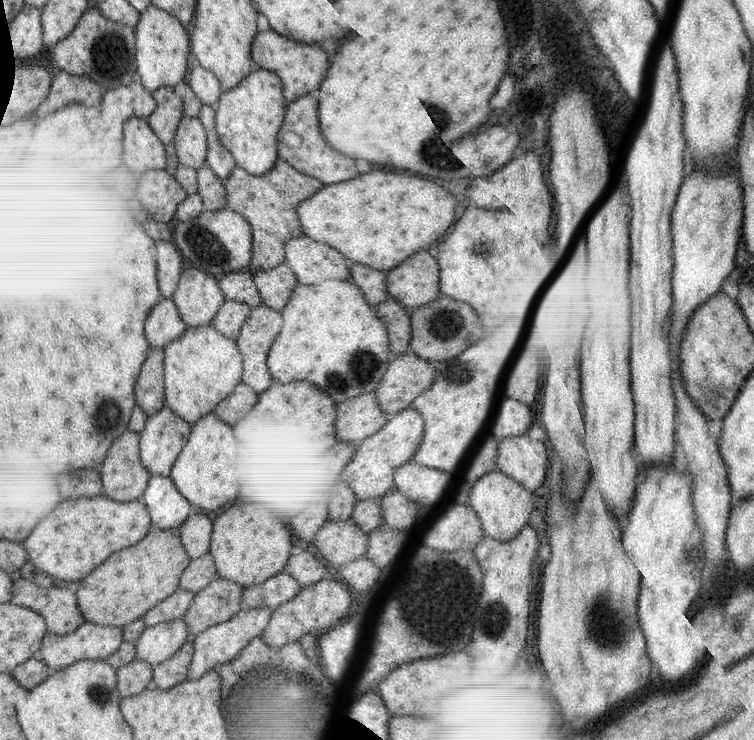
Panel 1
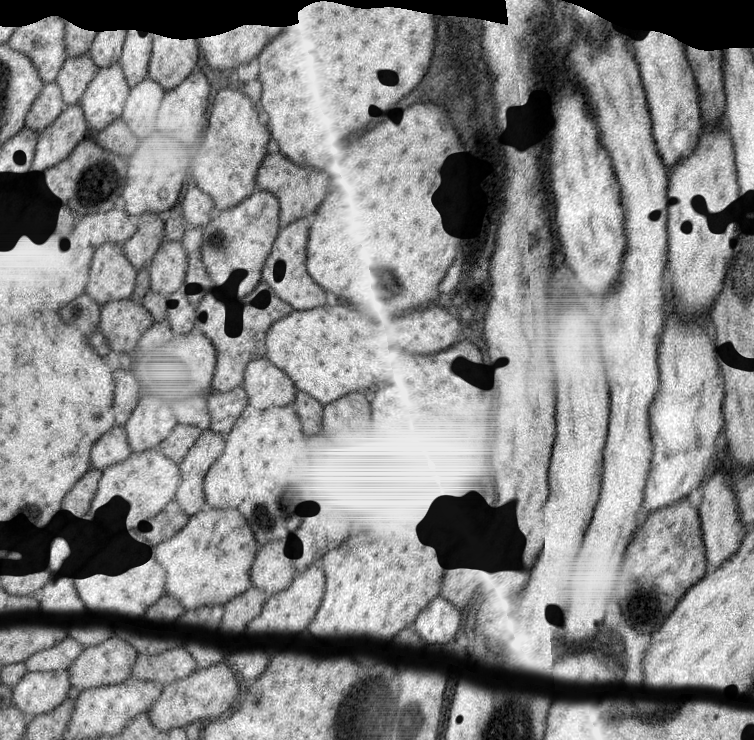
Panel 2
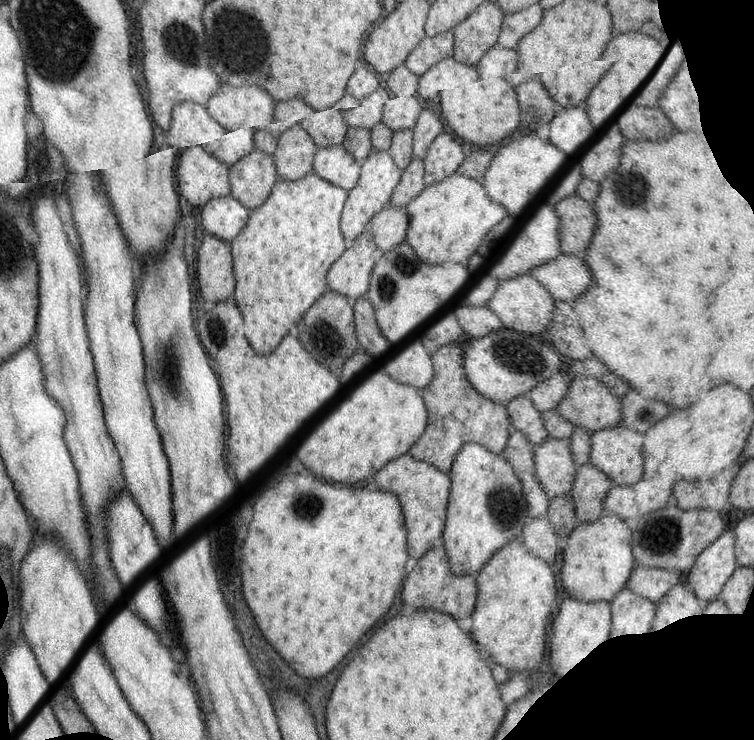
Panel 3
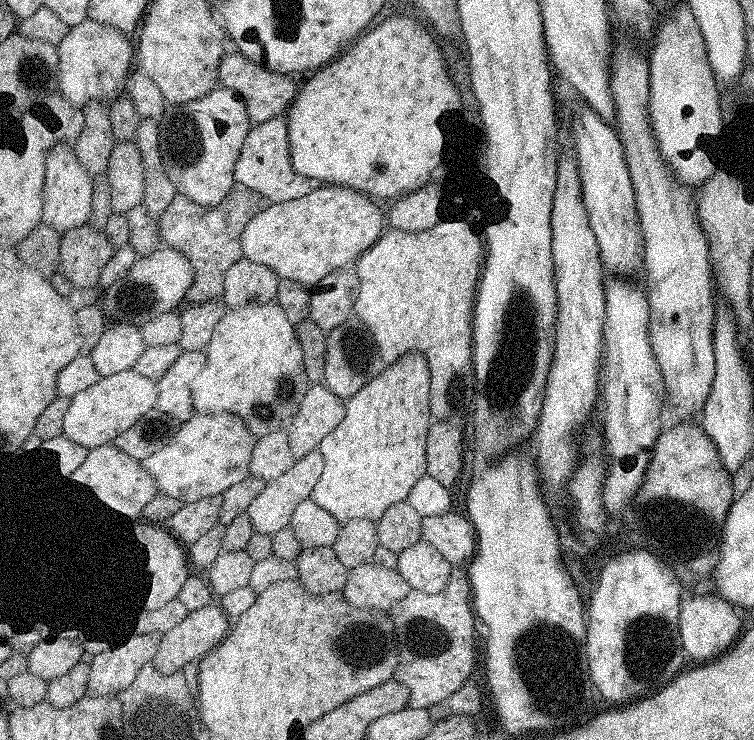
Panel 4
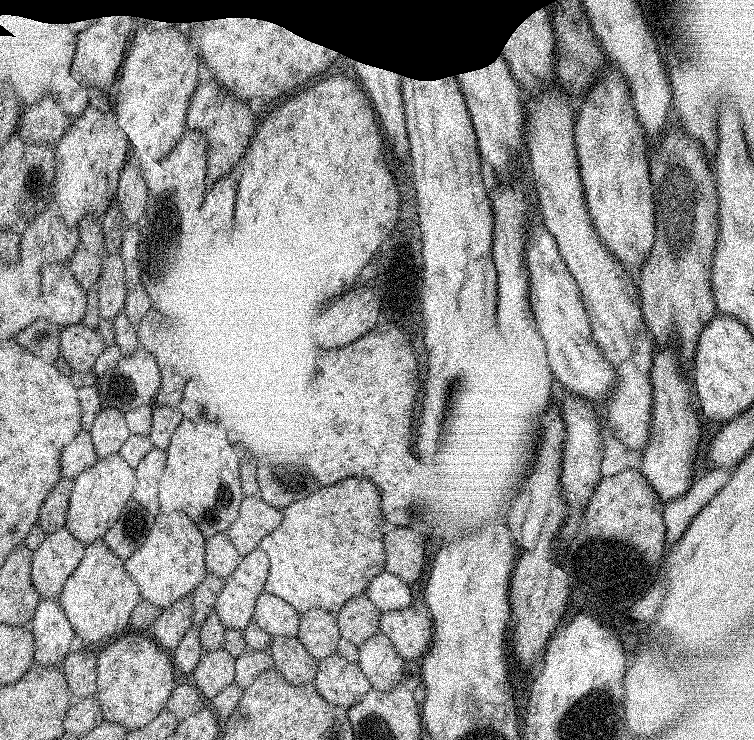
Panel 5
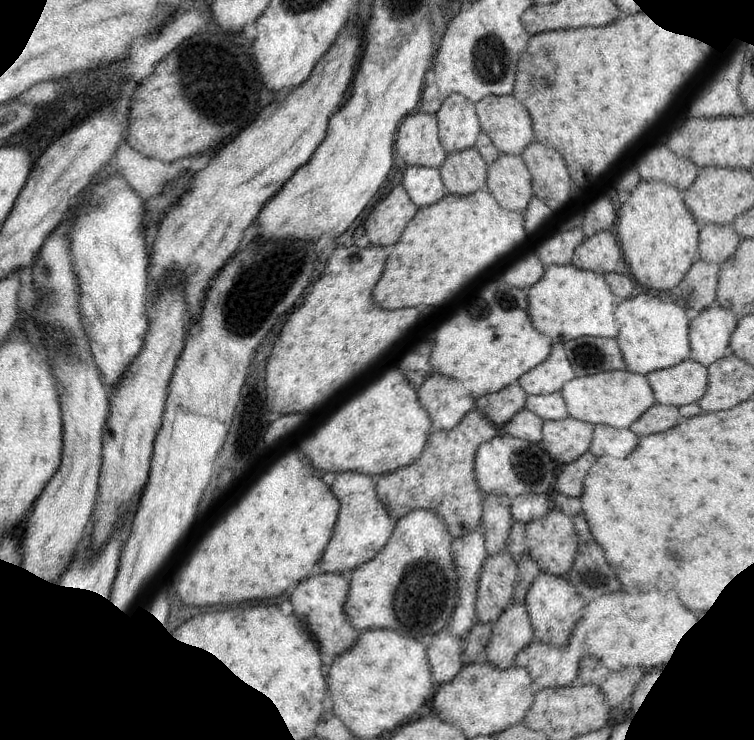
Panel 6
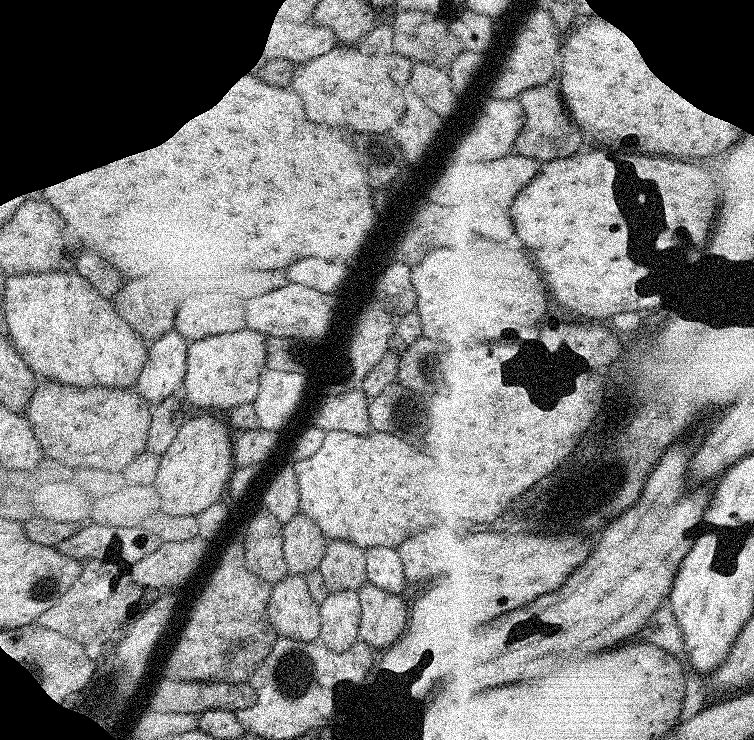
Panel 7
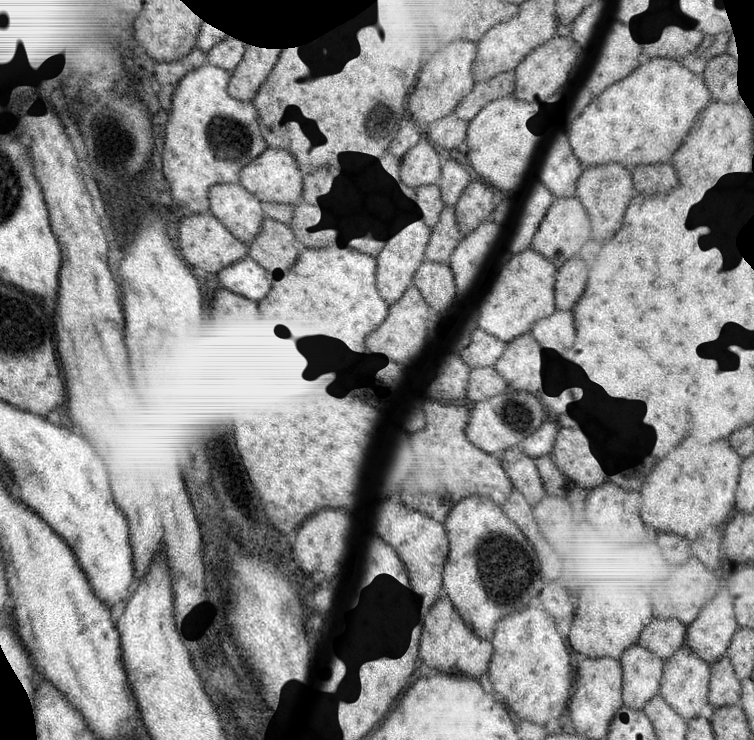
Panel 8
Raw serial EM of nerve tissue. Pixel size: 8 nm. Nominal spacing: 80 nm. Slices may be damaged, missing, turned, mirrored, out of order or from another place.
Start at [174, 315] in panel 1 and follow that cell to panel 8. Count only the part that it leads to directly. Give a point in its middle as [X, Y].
[554, 334]

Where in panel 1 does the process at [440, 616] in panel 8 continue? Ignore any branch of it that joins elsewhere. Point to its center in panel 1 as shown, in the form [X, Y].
[299, 67]

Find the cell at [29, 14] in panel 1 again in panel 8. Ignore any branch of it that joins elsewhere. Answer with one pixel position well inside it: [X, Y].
[747, 586]

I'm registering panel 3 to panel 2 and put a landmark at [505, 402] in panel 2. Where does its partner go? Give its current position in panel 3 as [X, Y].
[214, 448]

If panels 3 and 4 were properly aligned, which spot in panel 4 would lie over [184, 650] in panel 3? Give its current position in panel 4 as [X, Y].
[539, 50]

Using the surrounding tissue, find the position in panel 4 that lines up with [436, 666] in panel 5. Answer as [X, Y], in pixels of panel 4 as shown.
[489, 570]

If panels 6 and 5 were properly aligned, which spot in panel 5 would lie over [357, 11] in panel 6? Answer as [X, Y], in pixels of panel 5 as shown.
[527, 721]

